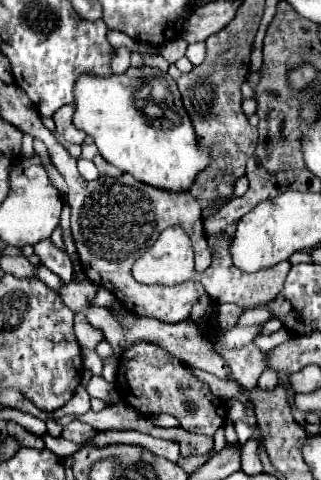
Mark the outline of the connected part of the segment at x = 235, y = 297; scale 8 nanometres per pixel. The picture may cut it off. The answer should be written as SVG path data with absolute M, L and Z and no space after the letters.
M224 231L208 235L208 247L212 251L212 265L195 277L195 281L202 283L210 299L214 301L214 305L238 303L238 305L250 307L250 305L264 303L268 299L276 299L278 293L282 291L284 279L286 279L286 275L290 271L290 263L282 261L282 263L278 263L278 265L274 265L270 269L262 269L262 271L256 271L256 273L244 273L238 267L234 267L234 263L232 263L230 241L232 241L232 237L226 235Z

